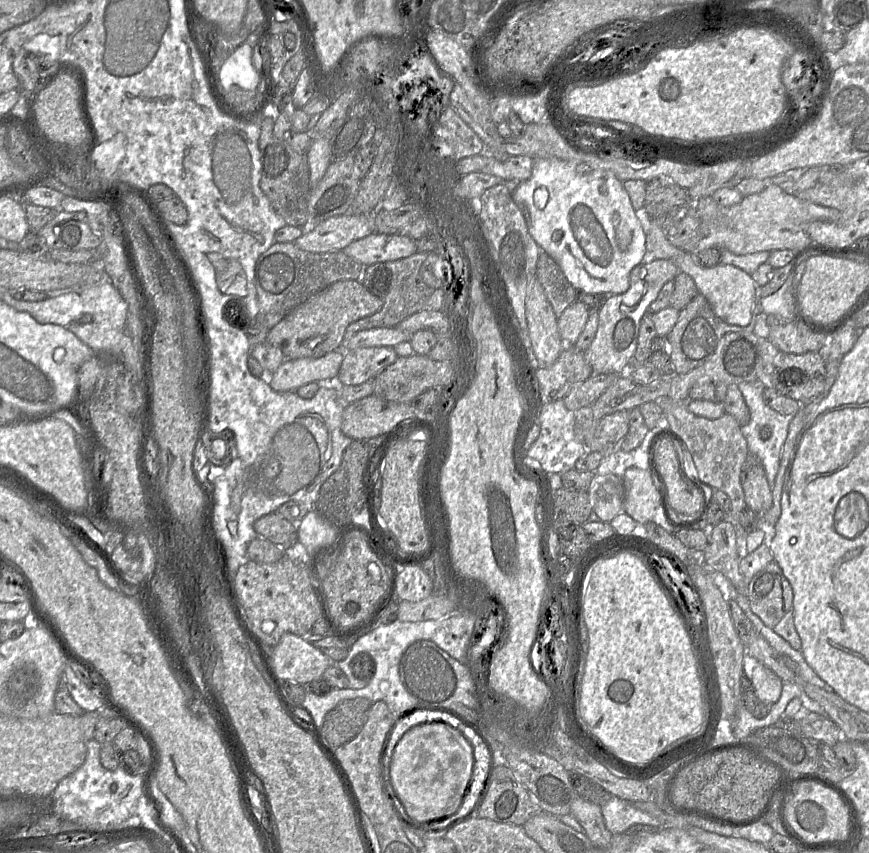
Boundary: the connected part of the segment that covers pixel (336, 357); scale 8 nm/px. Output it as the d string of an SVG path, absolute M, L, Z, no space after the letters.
M333 350L318 358L298 358L285 360L278 369L270 376L270 387L277 392L295 391L300 386L317 382L320 384L335 383L341 363L344 359L344 351Z

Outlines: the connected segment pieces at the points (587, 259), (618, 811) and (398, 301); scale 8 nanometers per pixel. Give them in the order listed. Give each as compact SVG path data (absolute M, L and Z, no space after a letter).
M557 158L534 159L530 178L515 184L512 198L525 215L532 238L559 264L575 289L592 294L624 293L630 286L630 272L642 262L646 253L643 223L623 182L611 170L594 169L589 173L580 173L576 166Z
M611 796L611 798L601 806L601 809L605 825L613 835L625 833L634 825L642 825L643 827L660 826L657 818L616 796Z
M429 253L415 254L394 261L379 262L365 266L360 282L381 300L381 308L373 315L351 323L345 331L344 339L350 340L357 332L371 328L395 327L402 320L423 309L434 289L423 282L420 268Z

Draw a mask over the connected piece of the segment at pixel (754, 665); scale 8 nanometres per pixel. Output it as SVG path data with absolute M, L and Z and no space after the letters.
M745 656L744 673L752 680L753 690L761 702L773 705L782 692L783 682L770 668L759 660Z

